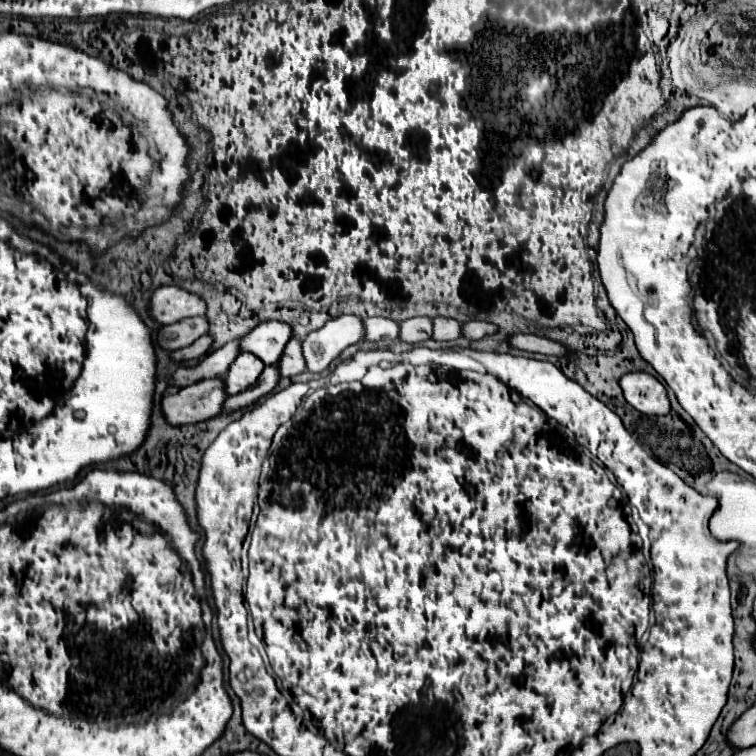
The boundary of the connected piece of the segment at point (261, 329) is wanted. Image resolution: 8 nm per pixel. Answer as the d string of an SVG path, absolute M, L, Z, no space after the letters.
M264 321L258 327L254 327L248 335L240 337L238 349L240 353L256 355L264 365L274 365L290 337L290 325L280 321Z

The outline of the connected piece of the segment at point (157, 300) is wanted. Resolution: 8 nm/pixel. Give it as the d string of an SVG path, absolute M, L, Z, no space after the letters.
M158 287L150 295L148 315L160 325L176 323L186 317L198 317L204 313L206 303L198 295L188 293L180 287Z

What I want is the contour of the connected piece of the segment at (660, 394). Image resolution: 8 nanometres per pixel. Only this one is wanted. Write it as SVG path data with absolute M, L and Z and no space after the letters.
M626 373L620 387L626 403L644 415L666 415L670 411L664 385L648 373Z

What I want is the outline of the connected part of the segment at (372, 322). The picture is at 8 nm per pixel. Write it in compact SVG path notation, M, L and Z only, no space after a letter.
M368 317L362 319L364 325L364 341L384 341L398 337L398 323L384 317Z

